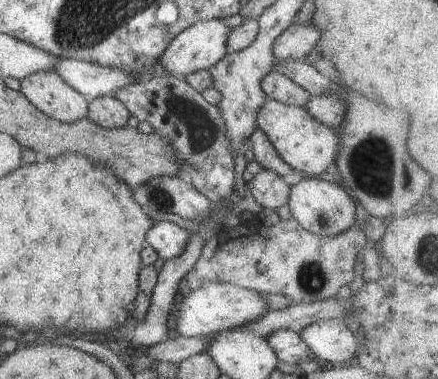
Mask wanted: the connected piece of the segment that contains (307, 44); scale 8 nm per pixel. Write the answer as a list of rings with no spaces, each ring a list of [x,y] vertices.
[[[312,20],[307,23],[289,25],[272,44],[272,53],[279,61],[294,61],[316,56],[316,44],[321,31],[312,26]]]

